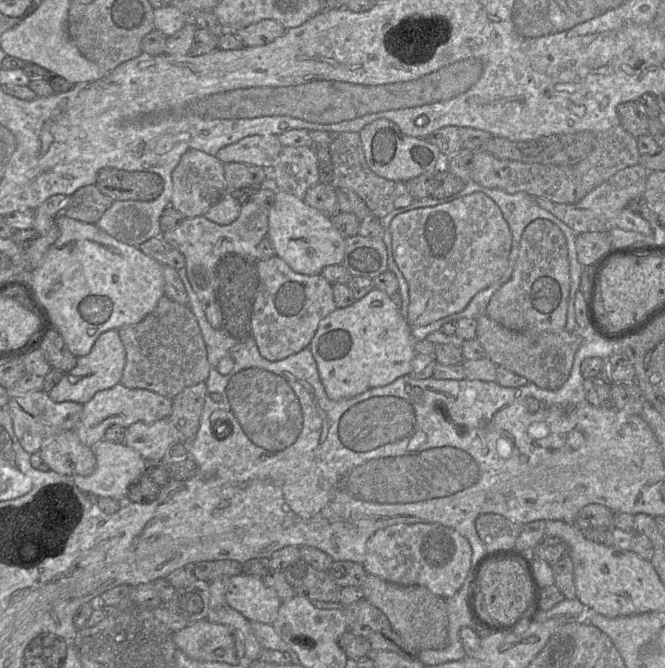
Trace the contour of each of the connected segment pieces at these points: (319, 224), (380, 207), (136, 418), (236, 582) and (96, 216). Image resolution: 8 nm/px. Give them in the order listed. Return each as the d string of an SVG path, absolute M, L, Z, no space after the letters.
M276 191L275 201L269 208L267 237L276 255L282 258L293 271L300 274L319 274L326 266L341 264L344 258L345 238L334 228L331 218L306 204L303 199L287 192Z
M342 132L329 145L333 164L332 185L335 188L349 189L355 192L367 205L371 214L381 219L394 209L392 194L396 182L374 173L365 160L363 147L358 132Z
M121 383L97 392L91 400L83 404L81 418L74 431L80 441L93 448L104 438L104 434L111 425L124 428L136 422L153 423L160 419L169 418L172 412L173 399L162 396L147 389L131 389Z
M239 574L230 577L226 588L226 601L250 622L272 624L282 600L276 591L267 587L263 577Z
M90 184L68 196L60 215L87 223L97 223L113 202L114 200L102 193L96 184Z

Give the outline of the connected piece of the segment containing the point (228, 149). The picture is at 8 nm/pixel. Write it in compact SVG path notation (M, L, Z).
M251 135L221 148L215 156L224 164L240 162L270 169L282 148L278 135Z

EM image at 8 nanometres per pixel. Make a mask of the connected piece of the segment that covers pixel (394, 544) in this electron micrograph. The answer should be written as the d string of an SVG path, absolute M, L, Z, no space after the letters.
M396 524L376 531L366 543L363 567L368 574L402 586L423 586L436 596L452 597L471 568L468 540L441 524Z

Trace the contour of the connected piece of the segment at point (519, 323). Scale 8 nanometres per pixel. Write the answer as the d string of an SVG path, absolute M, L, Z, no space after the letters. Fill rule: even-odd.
M536 219L525 228L511 278L491 297L486 314L507 329L526 334L565 330L570 291L566 239L547 219Z

